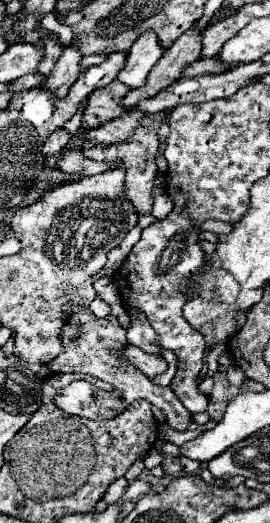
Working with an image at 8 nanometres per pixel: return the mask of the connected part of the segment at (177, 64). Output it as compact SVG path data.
M190 28L186 34L182 34L182 38L178 38L170 50L164 52L164 56L158 60L158 64L154 66L154 70L150 70L150 78L146 82L146 86L128 92L128 96L124 98L124 108L132 108L138 100L142 98L150 98L154 94L158 94L158 90L166 88L170 82L174 82L174 78L180 78L180 70L198 60L200 58L200 32L196 32L194 28Z

